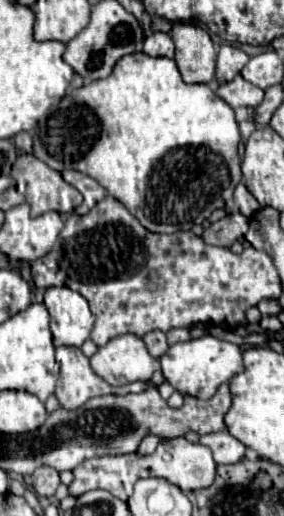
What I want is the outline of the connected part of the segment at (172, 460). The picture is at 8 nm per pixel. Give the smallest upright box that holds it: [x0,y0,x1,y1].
[69,438,215,500]

